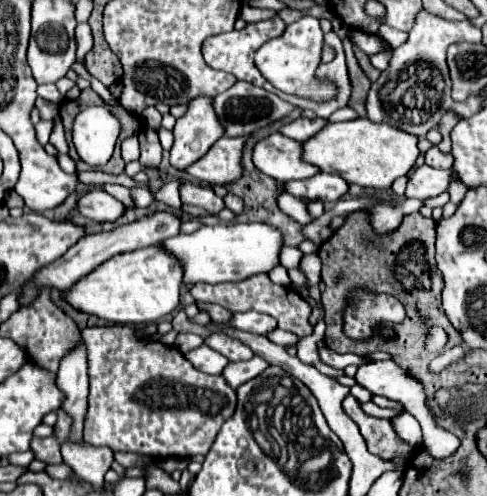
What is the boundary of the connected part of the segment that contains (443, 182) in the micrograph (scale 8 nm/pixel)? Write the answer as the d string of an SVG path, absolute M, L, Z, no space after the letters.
M420 166L408 176L406 198L434 198L448 190L452 170L436 170L430 166Z

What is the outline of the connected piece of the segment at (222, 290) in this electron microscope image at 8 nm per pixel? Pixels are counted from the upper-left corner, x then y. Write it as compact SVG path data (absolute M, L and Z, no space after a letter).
M254 274L242 282L220 282L220 284L194 284L190 290L194 300L200 302L212 302L212 304L220 304L230 312L248 312L248 310L256 310L256 312L264 312L270 314L272 318L278 320L278 328L294 332L296 336L304 338L308 334L312 334L312 326L308 324L308 316L310 316L310 304L306 300L302 300L298 296L298 292L294 288L282 288L276 286L268 280L266 274Z

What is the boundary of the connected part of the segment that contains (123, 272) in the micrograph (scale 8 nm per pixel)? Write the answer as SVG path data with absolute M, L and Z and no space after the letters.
M148 246L142 250L118 254L90 274L80 278L72 288L62 292L62 300L74 310L92 314L114 324L148 324L178 308L178 294L182 284L182 270L178 262L162 252L162 246Z

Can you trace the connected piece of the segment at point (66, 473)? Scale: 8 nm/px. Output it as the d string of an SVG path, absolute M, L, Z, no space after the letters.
M65 463L58 465L47 465L45 471L54 479L64 480L68 479L74 472Z

